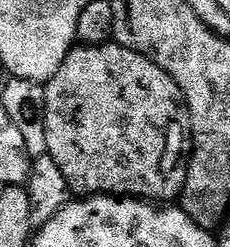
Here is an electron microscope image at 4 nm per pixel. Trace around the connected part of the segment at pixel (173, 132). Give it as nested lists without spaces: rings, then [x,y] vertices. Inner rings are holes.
[[[113,41],[91,47],[75,45],[68,53],[68,57],[64,57],[64,65],[60,65],[57,73],[44,86],[46,88],[46,120],[44,121],[46,154],[56,161],[56,165],[64,173],[64,178],[75,196],[113,195],[115,197],[141,199],[155,205],[173,204],[181,196],[184,181],[188,177],[188,165],[192,150],[190,114],[176,81],[172,81],[172,77],[168,77],[168,73],[164,73],[164,69],[160,69],[160,65],[156,65],[148,57],[144,57],[127,47],[121,47],[119,43]]]

